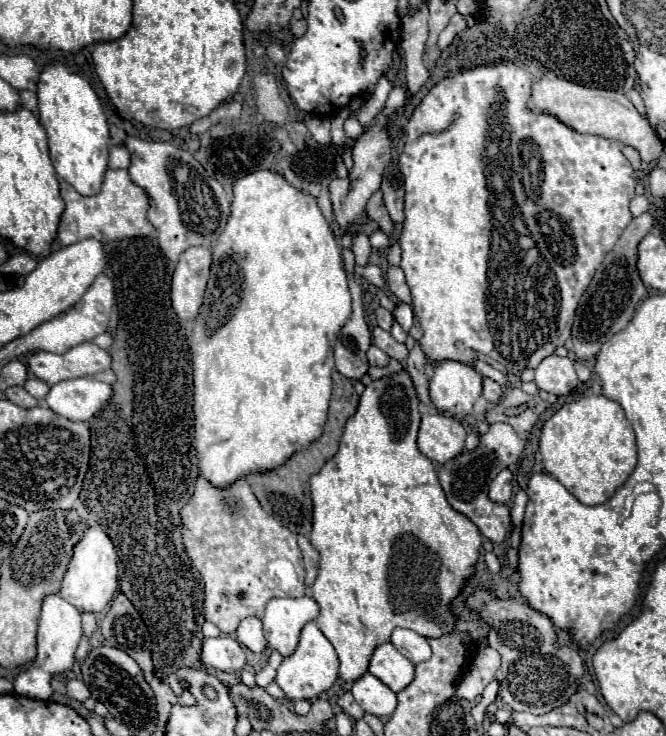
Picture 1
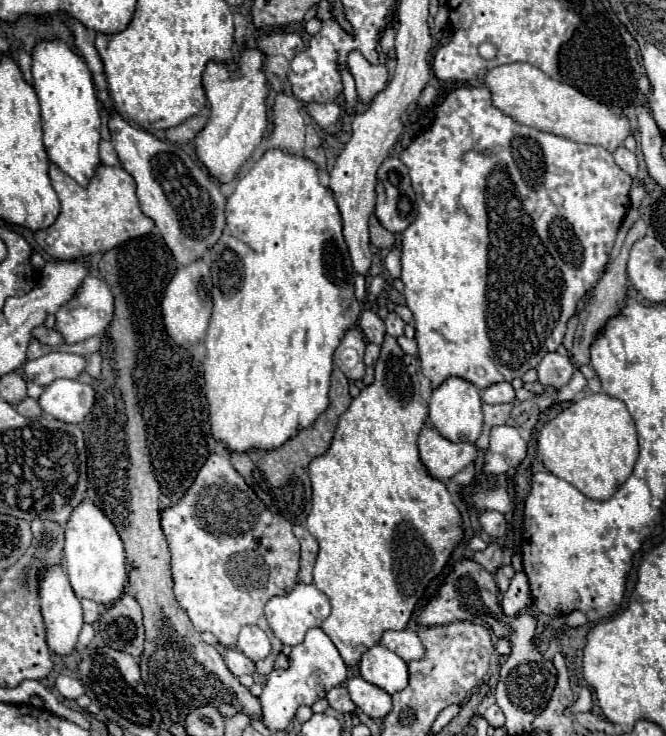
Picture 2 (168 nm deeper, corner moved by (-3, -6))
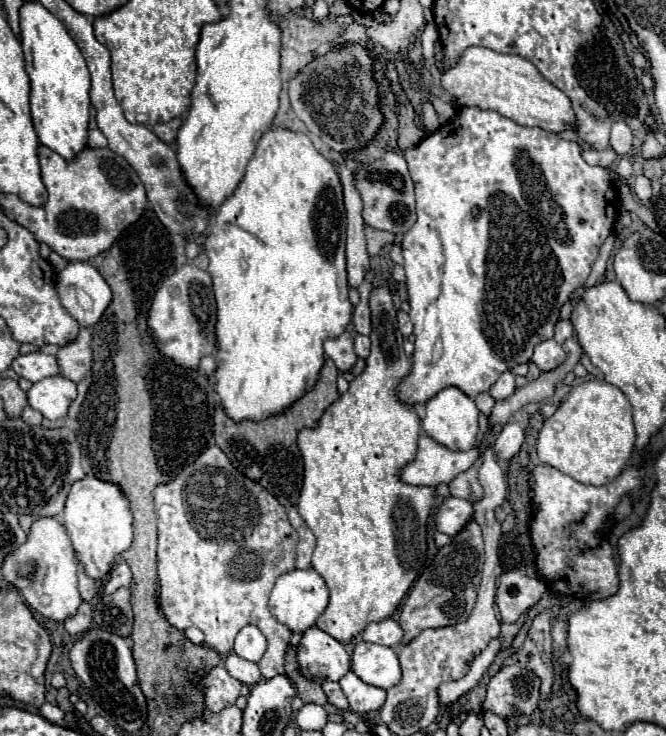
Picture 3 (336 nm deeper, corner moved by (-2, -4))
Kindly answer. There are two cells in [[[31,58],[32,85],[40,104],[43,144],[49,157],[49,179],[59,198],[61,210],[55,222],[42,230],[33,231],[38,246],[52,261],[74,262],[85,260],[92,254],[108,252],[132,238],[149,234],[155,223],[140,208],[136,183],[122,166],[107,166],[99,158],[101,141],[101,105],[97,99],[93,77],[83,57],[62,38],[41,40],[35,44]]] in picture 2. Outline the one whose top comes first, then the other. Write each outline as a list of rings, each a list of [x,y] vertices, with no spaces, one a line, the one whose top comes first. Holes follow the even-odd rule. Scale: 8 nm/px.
[[[62,38],[41,40],[35,44],[31,58],[32,85],[37,93],[40,104],[41,127],[43,130],[43,144],[50,162],[59,166],[65,174],[75,179],[78,184],[85,186],[94,175],[96,166],[101,163],[99,158],[99,141],[101,141],[101,105],[97,99],[93,77],[83,57],[75,48]]]
[[[54,162],[49,163],[48,174],[61,210],[51,226],[32,233],[38,246],[50,256],[50,260],[82,261],[92,254],[108,252],[118,244],[149,234],[155,229],[153,220],[140,208],[133,176],[122,166],[99,163],[85,186],[65,174]]]

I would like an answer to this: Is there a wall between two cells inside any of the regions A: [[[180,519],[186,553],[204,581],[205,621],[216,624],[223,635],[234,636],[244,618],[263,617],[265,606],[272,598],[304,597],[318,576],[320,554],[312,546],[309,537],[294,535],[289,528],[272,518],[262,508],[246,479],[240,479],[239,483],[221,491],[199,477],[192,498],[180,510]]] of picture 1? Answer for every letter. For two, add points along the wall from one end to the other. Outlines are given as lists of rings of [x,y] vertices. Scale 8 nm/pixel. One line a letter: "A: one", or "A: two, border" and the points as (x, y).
A: two, border (297, 535), (296, 543), (304, 565), (304, 584), (309, 590)

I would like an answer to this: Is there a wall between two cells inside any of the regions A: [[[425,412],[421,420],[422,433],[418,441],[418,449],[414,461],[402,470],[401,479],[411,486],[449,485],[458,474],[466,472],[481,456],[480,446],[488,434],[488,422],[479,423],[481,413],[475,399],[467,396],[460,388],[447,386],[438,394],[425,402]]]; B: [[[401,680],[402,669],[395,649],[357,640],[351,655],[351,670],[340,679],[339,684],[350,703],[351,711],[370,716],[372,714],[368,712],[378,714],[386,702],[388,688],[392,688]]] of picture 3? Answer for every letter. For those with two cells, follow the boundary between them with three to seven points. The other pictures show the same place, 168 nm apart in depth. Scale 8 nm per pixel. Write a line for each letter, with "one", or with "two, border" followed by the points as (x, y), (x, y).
A: two, border (480, 424), (473, 445), (464, 450), (452, 450), (422, 432)
B: two, border (351, 668), (366, 683), (387, 690)

